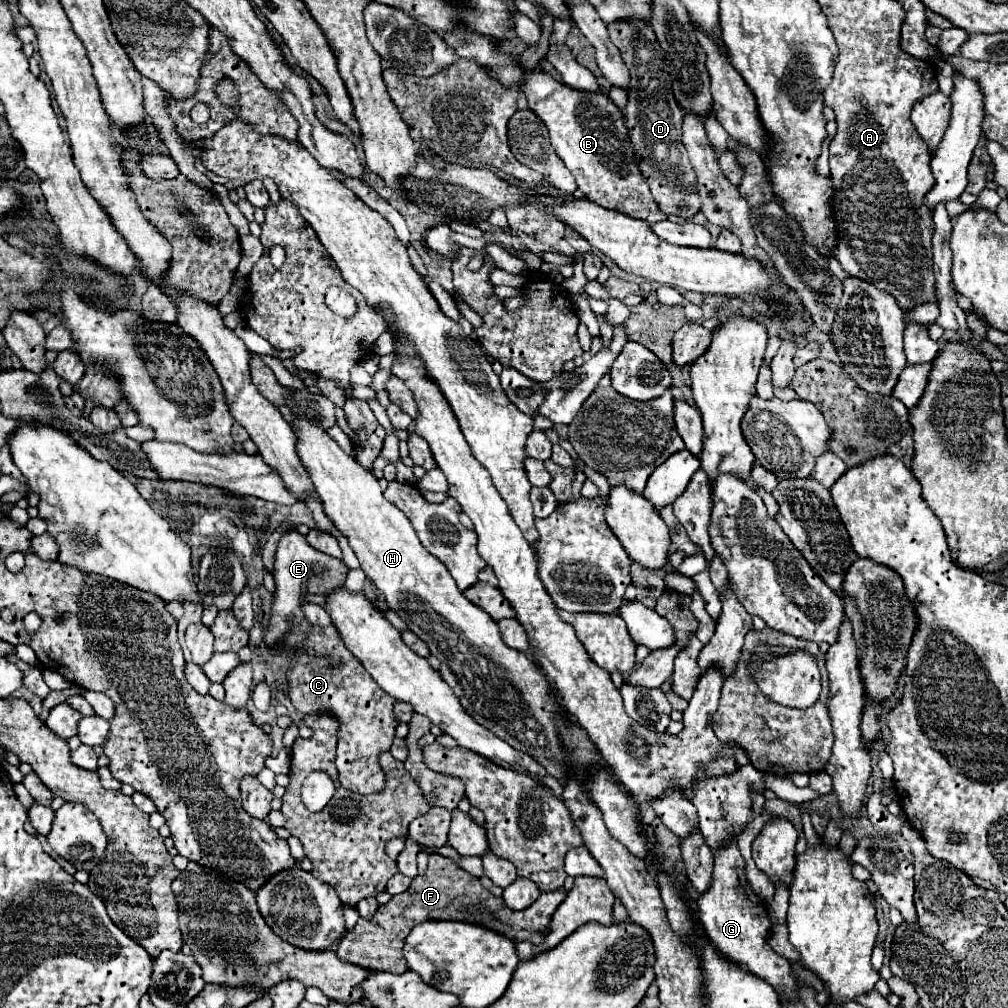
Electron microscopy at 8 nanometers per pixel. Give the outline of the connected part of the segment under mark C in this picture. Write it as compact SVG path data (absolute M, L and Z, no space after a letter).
M335 626L311 628L309 638L303 642L303 652L287 678L289 698L301 714L315 714L325 710L341 720L335 760L341 786L357 794L381 792L385 786L385 772L379 764L379 754L387 752L393 744L397 720L391 708L395 698L385 694L373 682L361 662L353 658L353 654L341 642L341 634L337 634Z

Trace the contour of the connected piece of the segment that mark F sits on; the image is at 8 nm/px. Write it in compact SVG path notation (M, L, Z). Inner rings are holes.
M433 852L429 854L427 872L423 876L415 876L405 894L393 896L387 904L377 908L377 914L371 920L361 918L355 924L355 928L341 938L337 956L355 966L369 966L371 970L401 974L407 970L407 962L403 958L403 942L407 934L419 922L425 920L461 920L495 930L497 934L507 936L513 942L527 940L533 946L541 946L545 942L551 918L563 900L565 900L565 890L561 888L541 894L529 908L515 912L505 906L503 898L497 898L489 890L485 890L479 878L459 868L453 860Z

